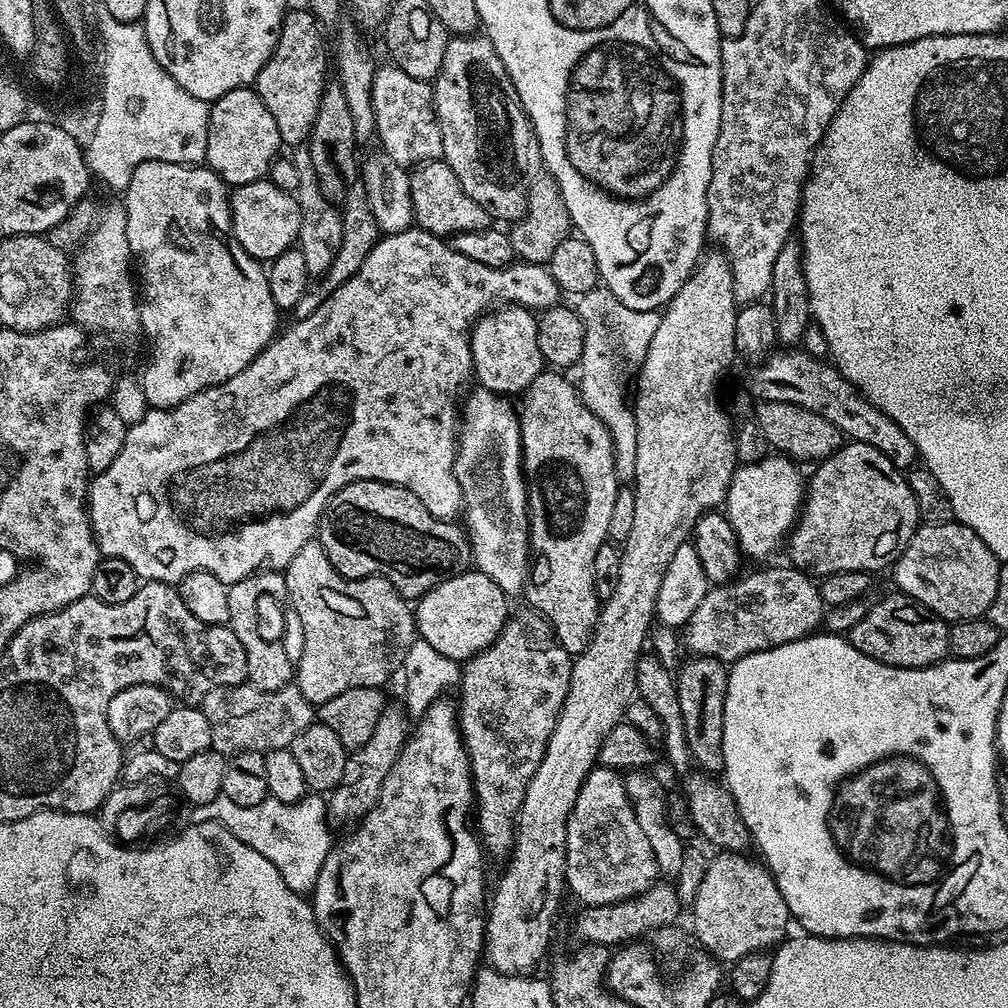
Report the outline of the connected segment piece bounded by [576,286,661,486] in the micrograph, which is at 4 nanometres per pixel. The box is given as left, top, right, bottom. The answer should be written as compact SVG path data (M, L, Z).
M603 286L581 295L576 309L586 329L586 343L578 365L578 391L584 405L608 428L615 450L617 483L628 486L635 481L637 474L637 422L631 403L626 402L626 378L618 368L624 360L631 360L634 366L644 360L650 341L658 330L661 313L632 310Z

